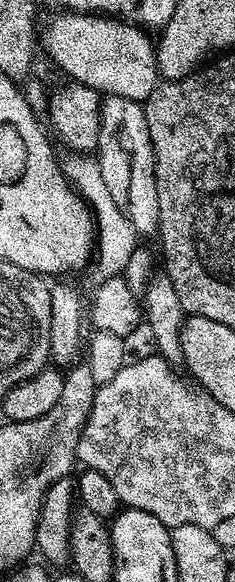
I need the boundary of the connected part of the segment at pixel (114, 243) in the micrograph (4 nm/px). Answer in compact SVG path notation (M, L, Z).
M73 154L68 161L64 161L65 175L70 184L77 189L82 200L89 205L90 213L95 221L95 264L102 273L102 277L121 276L130 261L131 252L138 248L139 237L131 222L111 202L111 194L107 186L103 186L103 174L99 170L96 159L89 154Z

